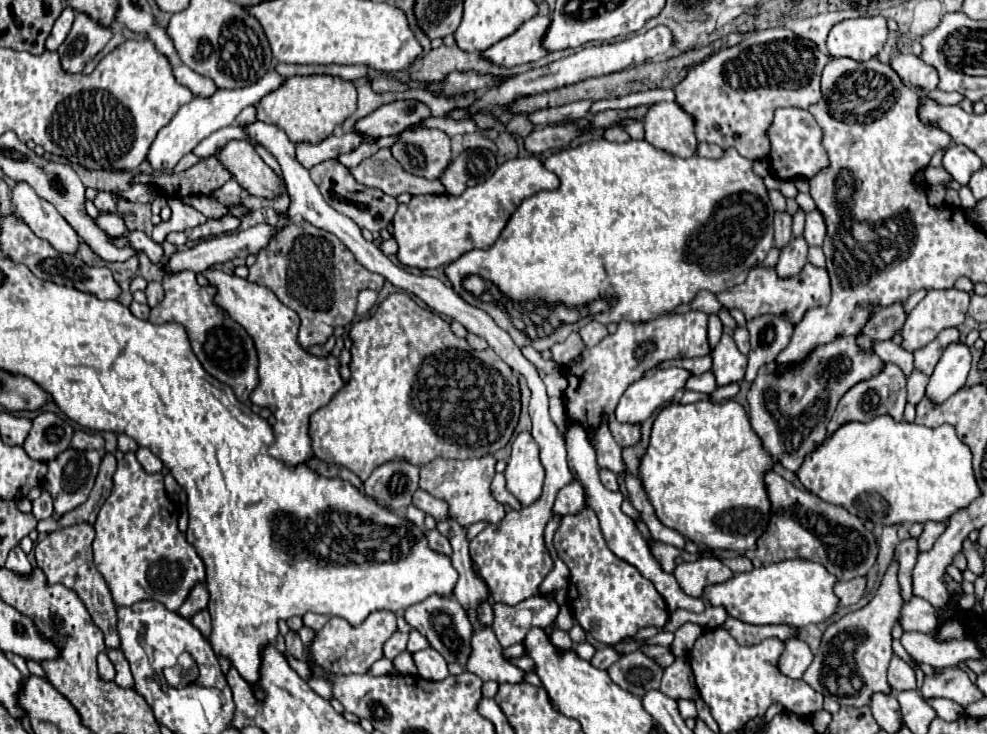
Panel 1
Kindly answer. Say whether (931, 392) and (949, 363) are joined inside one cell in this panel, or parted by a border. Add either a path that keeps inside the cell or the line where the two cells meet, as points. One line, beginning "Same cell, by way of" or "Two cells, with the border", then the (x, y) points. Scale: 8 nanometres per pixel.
Same cell, by way of (941, 378)

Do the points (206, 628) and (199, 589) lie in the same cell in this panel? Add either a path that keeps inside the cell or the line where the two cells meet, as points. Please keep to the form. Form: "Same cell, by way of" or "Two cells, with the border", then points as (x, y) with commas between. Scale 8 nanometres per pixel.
Two cells, with the border (190, 619), (192, 618), (192, 616), (198, 614), (198, 612), (203, 612), (204, 610), (207, 610)

